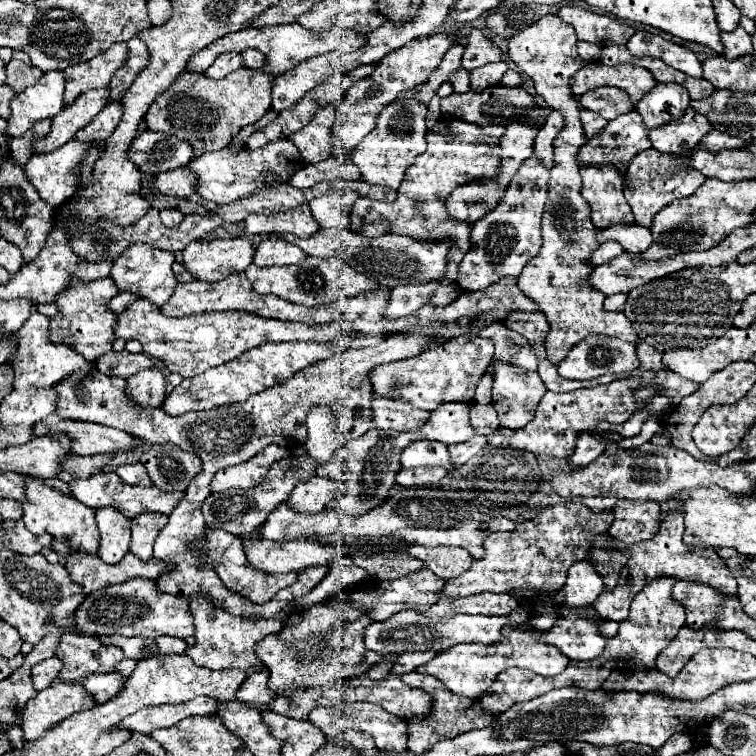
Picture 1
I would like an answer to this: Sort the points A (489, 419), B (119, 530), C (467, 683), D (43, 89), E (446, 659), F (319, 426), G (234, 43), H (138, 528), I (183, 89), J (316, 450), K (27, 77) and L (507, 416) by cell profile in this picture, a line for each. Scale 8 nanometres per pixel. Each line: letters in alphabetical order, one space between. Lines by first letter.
A
B
C E
D
F J
G
H
I
K
L

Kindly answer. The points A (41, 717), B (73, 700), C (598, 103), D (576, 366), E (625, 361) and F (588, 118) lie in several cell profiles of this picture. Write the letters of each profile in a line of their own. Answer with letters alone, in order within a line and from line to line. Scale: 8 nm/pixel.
A B
C
D E
F

